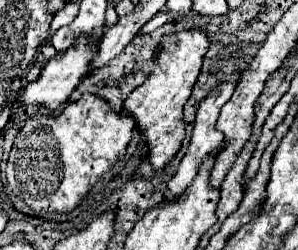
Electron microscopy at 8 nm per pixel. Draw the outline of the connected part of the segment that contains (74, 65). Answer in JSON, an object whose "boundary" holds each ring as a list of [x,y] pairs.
{"boundary":[[[79,41],[79,45],[67,49],[67,53],[57,53],[47,61],[41,77],[23,89],[21,105],[41,105],[55,111],[87,77],[91,53],[95,53],[95,45],[87,45],[87,41]]]}

